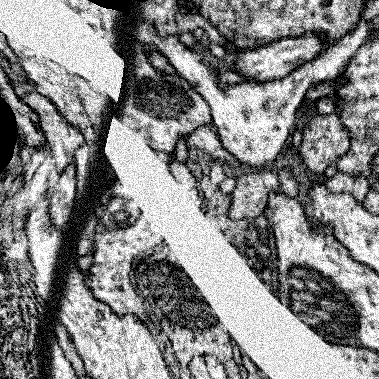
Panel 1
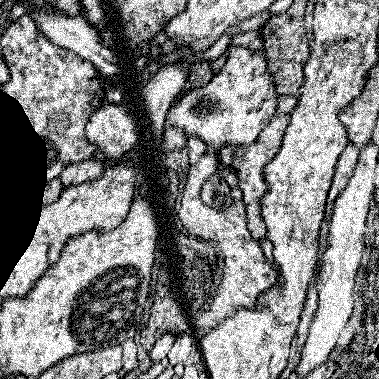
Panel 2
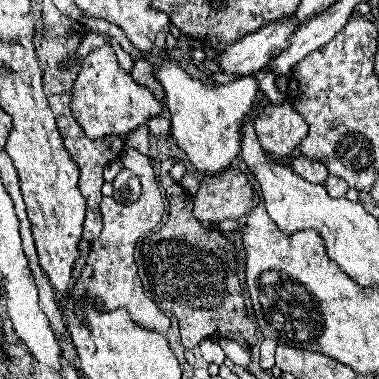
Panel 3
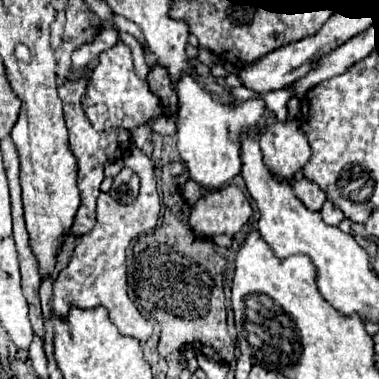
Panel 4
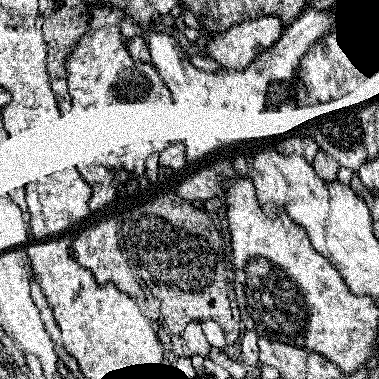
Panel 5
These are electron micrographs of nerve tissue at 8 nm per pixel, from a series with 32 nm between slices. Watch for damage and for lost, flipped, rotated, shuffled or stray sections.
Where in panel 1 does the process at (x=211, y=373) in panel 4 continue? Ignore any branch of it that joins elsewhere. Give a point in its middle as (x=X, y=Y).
(x=217, y=371)

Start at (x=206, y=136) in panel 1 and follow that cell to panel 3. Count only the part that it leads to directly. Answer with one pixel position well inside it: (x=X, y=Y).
(x=160, y=125)

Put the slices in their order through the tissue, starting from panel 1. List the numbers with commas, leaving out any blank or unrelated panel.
1, 5, 2, 3, 4

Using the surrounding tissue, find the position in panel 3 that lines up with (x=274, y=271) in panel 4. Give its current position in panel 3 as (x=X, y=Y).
(x=287, y=249)

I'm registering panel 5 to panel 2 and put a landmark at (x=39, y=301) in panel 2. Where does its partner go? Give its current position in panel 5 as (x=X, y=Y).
(x=339, y=295)

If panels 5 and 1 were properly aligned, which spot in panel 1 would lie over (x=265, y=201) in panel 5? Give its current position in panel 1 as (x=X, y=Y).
(x=310, y=222)

